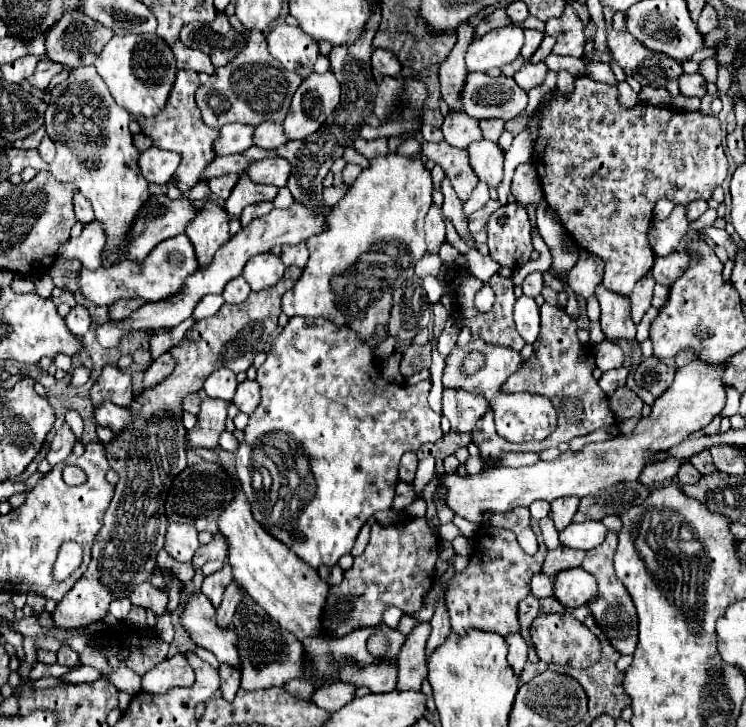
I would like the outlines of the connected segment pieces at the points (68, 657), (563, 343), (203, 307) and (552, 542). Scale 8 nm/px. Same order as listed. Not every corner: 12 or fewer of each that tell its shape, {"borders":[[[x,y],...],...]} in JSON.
{"borders":[[[62,645],[58,663],[76,667],[80,663],[74,649]],[[540,307],[534,353],[502,385],[544,395],[550,447],[616,423],[592,349],[562,309]],[[206,295],[194,309],[194,321],[216,315],[222,295]],[[550,517],[540,519],[548,549],[558,547],[558,531]]]}

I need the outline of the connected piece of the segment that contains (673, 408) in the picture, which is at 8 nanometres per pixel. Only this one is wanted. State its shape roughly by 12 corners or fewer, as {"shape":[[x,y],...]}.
{"shape":[[678,367],[630,435],[550,463],[444,473],[468,521],[636,481],[724,409],[726,367]]}

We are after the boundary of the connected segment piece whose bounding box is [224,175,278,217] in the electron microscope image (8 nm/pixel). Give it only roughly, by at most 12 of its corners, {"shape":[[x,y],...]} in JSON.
{"shape":[[242,175],[224,207],[240,217],[244,207],[274,201],[278,187],[258,185]]}

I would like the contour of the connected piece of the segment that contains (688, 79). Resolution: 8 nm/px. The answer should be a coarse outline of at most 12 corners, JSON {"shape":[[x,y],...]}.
{"shape":[[682,73],[680,93],[704,97],[706,79],[700,73]]}

